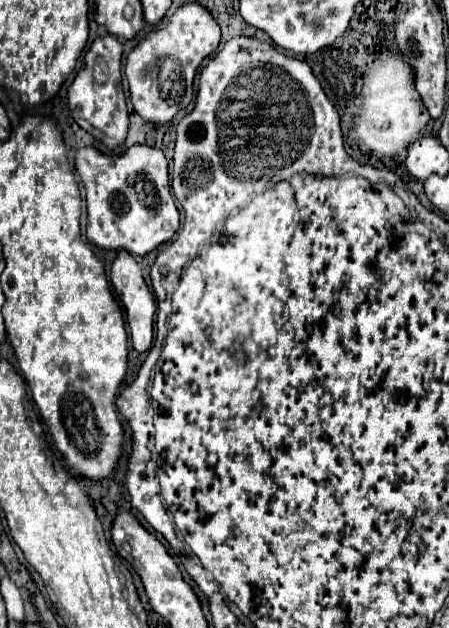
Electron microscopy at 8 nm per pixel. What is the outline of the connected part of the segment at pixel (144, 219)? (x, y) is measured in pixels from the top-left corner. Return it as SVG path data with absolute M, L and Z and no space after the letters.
M132 145L120 155L82 147L74 157L76 171L86 189L86 237L102 249L126 249L146 255L174 237L180 215L168 187L168 163L160 149Z

